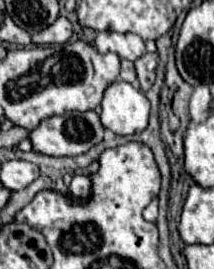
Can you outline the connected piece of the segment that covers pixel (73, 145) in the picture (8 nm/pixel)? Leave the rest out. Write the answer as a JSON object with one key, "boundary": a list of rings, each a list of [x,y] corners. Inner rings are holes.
{"boundary":[[[70,111],[64,115],[48,117],[32,133],[30,141],[34,151],[54,157],[82,155],[98,145],[104,137],[104,127],[96,111]]]}

